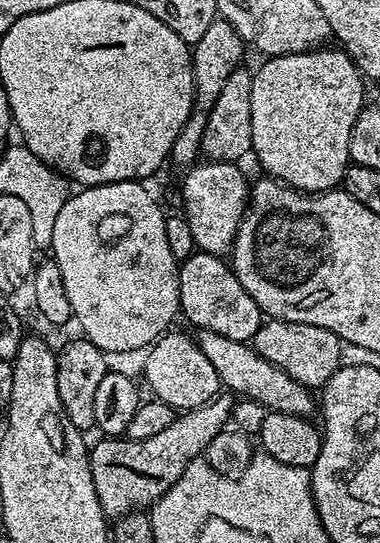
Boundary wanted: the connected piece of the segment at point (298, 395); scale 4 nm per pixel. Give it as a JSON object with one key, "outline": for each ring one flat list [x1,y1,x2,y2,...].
{"outline":[[198,329,196,333,195,341,198,348,203,352,203,356,207,356,207,360,211,360,211,364,215,364,215,372,226,391,255,400,263,404,269,412,278,410,300,418,309,418,312,410,314,413,315,398,314,395,313,398,309,395,312,394,310,387,291,380,287,372,263,360,249,342,227,340,227,336,219,336,217,332,210,330]]}

